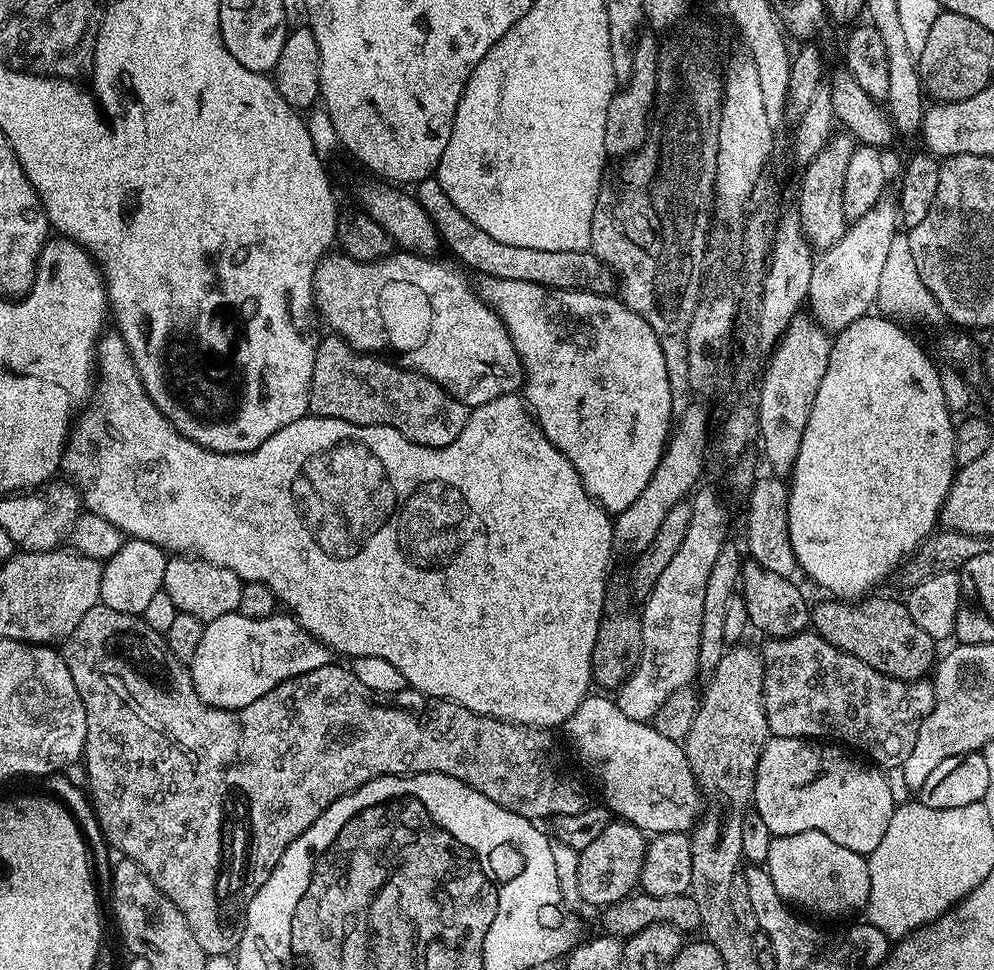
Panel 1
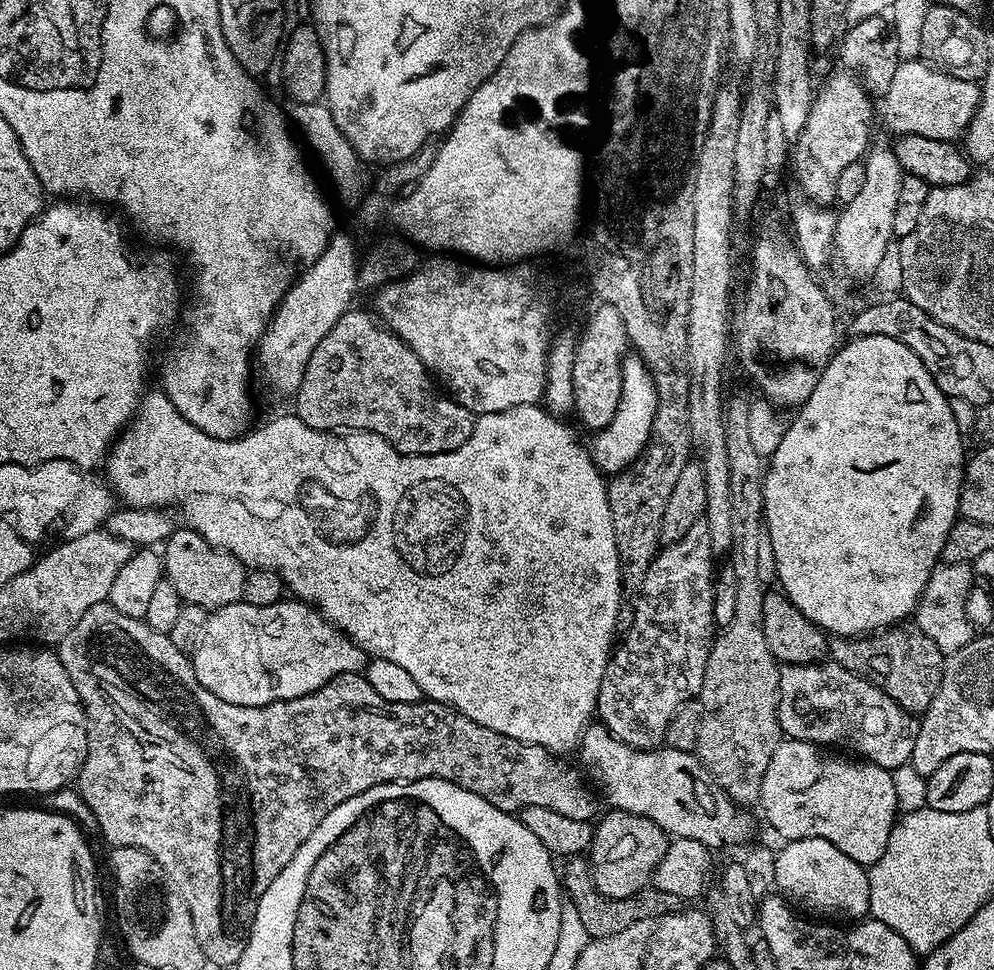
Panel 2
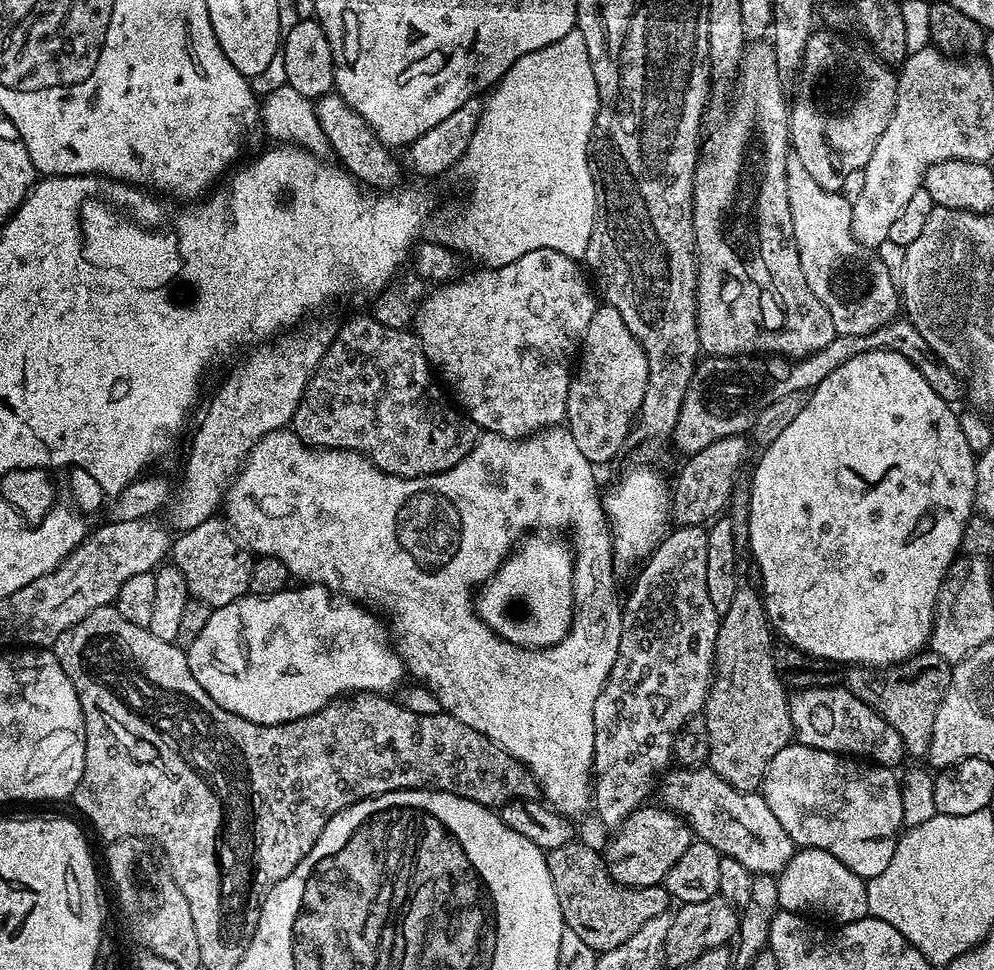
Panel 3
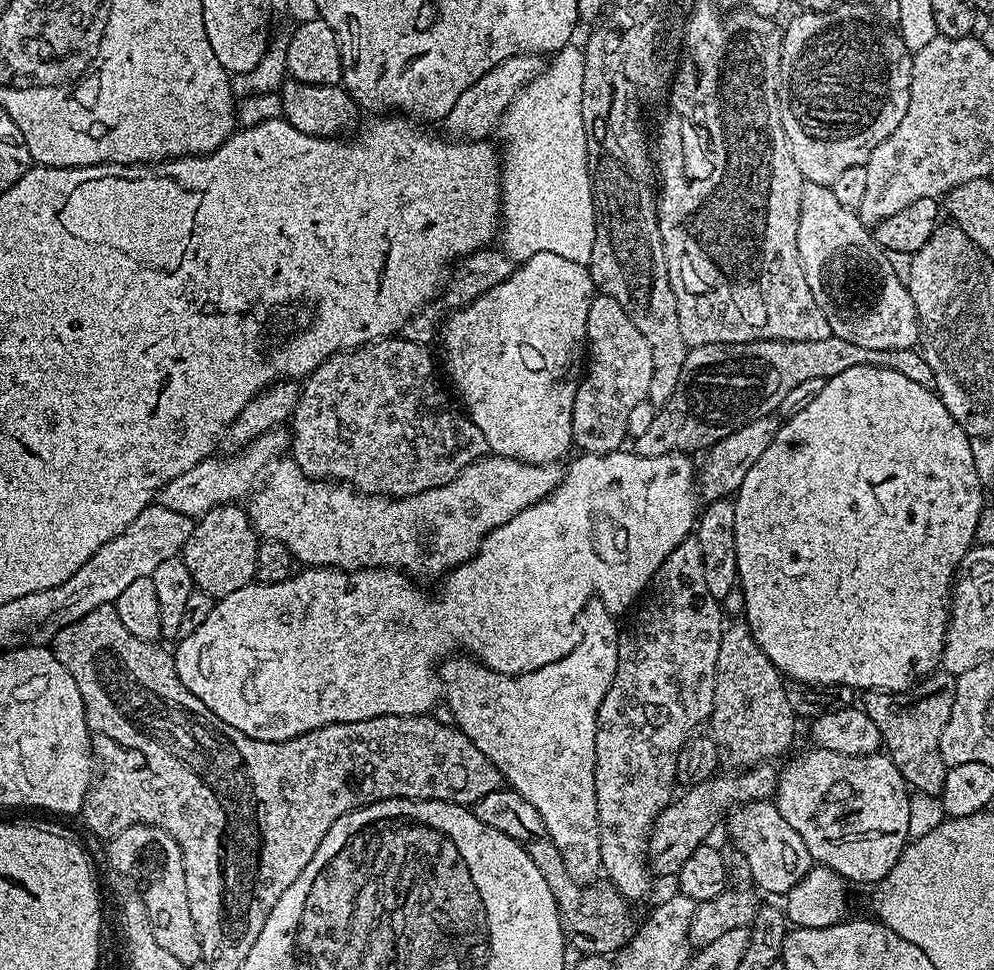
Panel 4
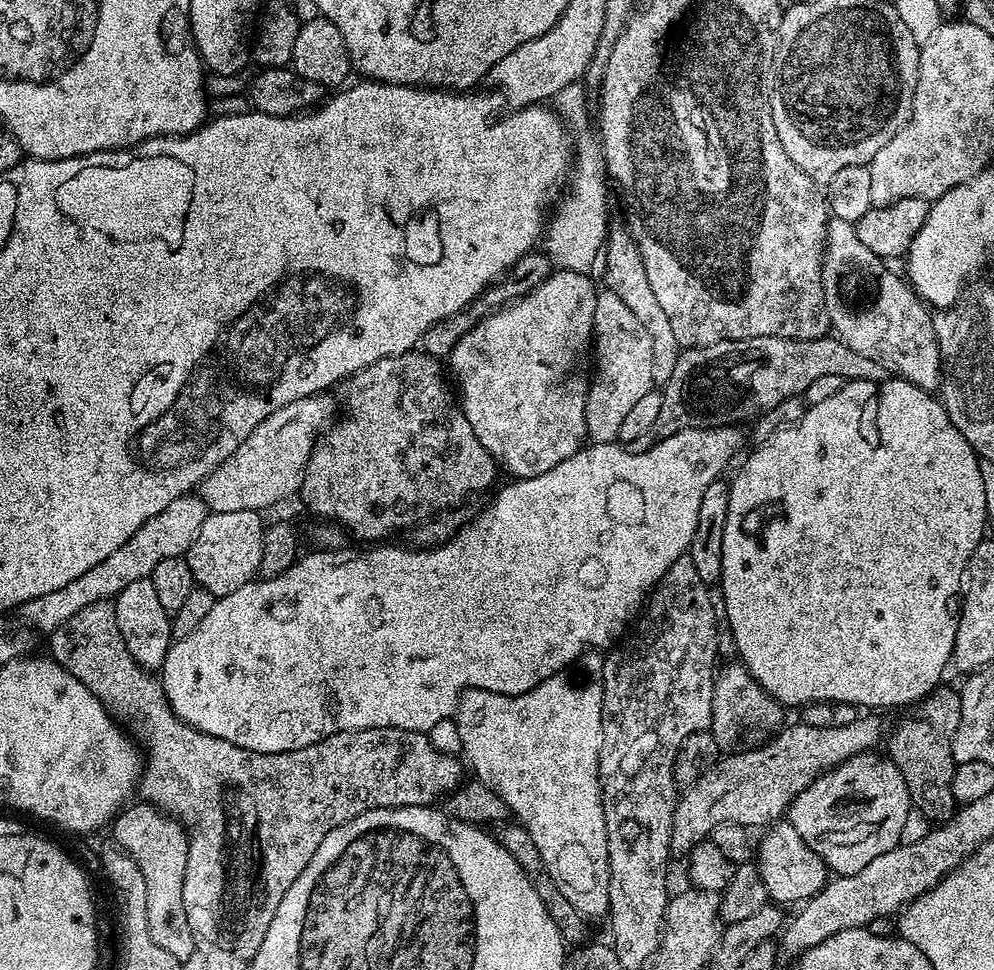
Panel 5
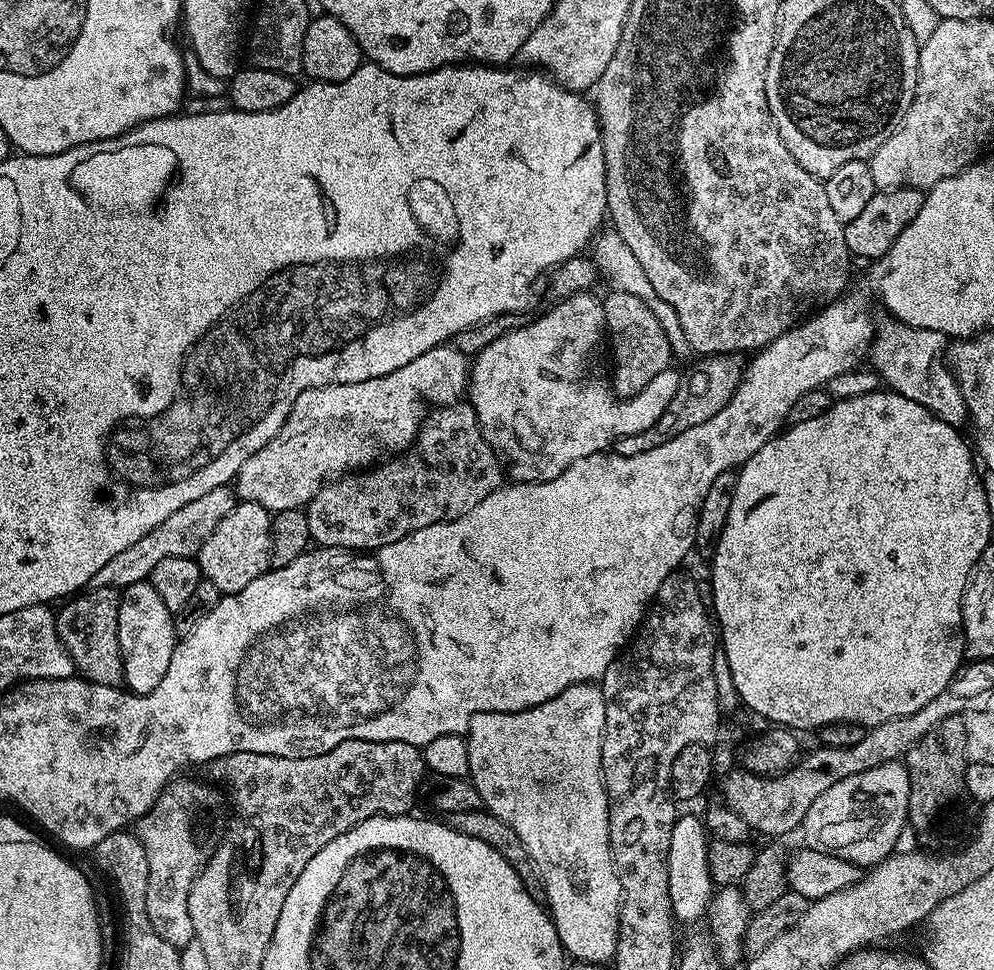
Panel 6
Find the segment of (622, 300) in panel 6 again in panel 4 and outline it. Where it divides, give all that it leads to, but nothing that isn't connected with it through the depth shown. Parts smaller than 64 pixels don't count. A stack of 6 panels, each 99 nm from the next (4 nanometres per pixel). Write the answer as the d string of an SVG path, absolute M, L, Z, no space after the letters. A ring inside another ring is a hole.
M593 295L590 302L590 314L586 314L586 349L588 348L588 369L583 369L574 394L572 411L572 442L581 453L610 454L621 447L623 440L629 439L628 419L630 410L638 402L647 400L650 390L650 374L654 374L654 358L646 338L630 320L630 315L622 306L608 296Z

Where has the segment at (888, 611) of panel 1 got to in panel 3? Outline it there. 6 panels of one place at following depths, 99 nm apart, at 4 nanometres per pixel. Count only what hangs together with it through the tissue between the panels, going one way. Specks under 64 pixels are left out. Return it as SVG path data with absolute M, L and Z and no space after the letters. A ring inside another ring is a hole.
M921 650L901 664L893 664L887 669L884 680L875 676L868 666L852 666L846 672L846 686L862 702L866 702L898 734L909 757L927 757L930 738L934 734L934 718L938 706L950 686L953 665L948 664L937 652Z

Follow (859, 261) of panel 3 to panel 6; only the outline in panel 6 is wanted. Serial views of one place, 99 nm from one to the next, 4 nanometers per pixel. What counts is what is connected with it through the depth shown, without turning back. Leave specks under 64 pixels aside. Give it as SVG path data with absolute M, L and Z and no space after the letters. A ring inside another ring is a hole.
M888 318L881 328L879 325L875 329L870 364L891 391L910 398L910 402L918 402L918 406L926 406L926 410L942 418L942 422L960 426L968 420L968 411L956 375L946 359L949 347L949 337L940 332L915 328Z

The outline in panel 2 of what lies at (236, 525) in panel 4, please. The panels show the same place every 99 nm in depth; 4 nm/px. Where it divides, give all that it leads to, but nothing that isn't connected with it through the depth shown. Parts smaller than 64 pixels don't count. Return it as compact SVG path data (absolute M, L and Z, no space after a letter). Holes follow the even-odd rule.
M180 526L162 544L163 575L178 590L186 604L215 610L222 606L241 603L245 566L238 558L214 547L193 528Z

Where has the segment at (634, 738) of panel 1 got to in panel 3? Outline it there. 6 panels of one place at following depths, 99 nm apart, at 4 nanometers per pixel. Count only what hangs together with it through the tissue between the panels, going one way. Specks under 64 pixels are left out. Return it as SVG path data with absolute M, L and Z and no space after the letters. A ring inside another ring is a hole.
M707 766L673 767L663 773L659 788L663 807L686 820L693 837L714 846L721 856L738 858L753 874L779 874L790 862L794 851L790 834L782 830L782 822L774 818L759 791L740 792Z

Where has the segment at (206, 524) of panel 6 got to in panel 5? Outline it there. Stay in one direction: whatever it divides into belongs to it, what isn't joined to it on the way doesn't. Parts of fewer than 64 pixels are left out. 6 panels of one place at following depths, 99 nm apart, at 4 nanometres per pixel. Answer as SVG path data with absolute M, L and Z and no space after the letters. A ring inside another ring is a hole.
M199 495L179 496L177 500L170 502L170 506L166 506L166 510L162 510L162 514L154 514L150 522L143 524L138 534L130 538L130 542L118 546L118 550L114 550L114 554L110 554L106 562L98 562L98 566L93 566L92 569L86 570L86 574L74 578L74 582L62 586L62 590L54 590L54 594L42 594L42 598L34 598L21 604L18 615L25 620L21 621L37 633L40 631L51 634L58 630L58 626L62 626L62 622L74 618L78 610L86 610L86 606L94 602L112 600L120 591L125 590L130 582L151 577L158 562L163 562L165 558L184 556L194 538L198 538L198 530L202 530L202 522L206 522L209 514L208 507Z

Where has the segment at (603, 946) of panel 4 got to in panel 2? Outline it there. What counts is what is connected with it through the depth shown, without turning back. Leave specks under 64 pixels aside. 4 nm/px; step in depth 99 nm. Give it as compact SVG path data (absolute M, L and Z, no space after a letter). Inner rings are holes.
M572 858L562 868L562 888L567 899L572 902L582 923L592 938L618 934L618 930L626 930L626 926L634 926L639 920L659 920L662 916L669 916L681 911L682 901L678 894L666 894L666 890L658 890L651 886L642 889L630 898L606 898L594 886L592 869L587 859Z

